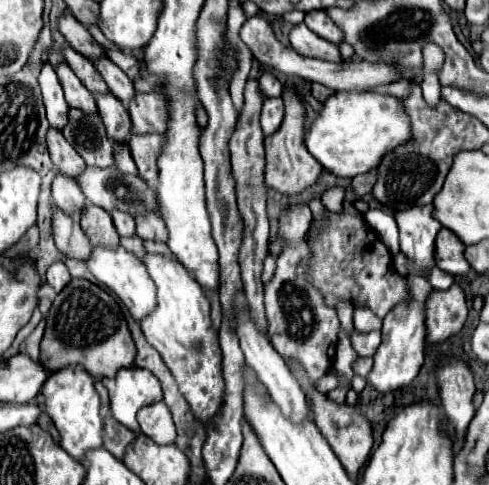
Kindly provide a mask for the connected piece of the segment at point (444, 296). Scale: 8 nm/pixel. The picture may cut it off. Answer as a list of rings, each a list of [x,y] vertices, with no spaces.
[[[455,283],[447,291],[433,291],[427,303],[429,341],[443,341],[463,327],[467,319],[467,301],[463,289]]]

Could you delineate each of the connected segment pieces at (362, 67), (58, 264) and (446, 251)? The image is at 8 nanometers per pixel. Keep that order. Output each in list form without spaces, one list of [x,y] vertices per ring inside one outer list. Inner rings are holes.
[[[259,15],[249,17],[243,27],[241,27],[241,39],[243,43],[251,49],[253,57],[267,65],[271,71],[279,71],[283,75],[293,75],[293,77],[301,77],[307,81],[317,81],[323,83],[325,87],[331,87],[335,91],[367,91],[371,87],[377,87],[381,83],[391,83],[397,81],[397,69],[395,65],[389,63],[367,63],[367,61],[343,61],[343,63],[331,63],[331,61],[323,61],[323,59],[313,59],[313,57],[305,57],[299,55],[293,47],[287,47],[285,43],[281,43],[273,31],[273,27]]]
[[[55,261],[55,263],[47,269],[47,283],[49,283],[57,293],[69,283],[69,279],[71,279],[71,275],[69,275],[69,271],[67,271],[67,267],[65,267],[63,261]]]
[[[449,229],[439,231],[437,247],[435,247],[435,263],[439,269],[443,269],[445,273],[449,273],[453,277],[467,275],[471,267],[465,261],[463,251],[465,251],[465,245],[453,231],[449,231]]]

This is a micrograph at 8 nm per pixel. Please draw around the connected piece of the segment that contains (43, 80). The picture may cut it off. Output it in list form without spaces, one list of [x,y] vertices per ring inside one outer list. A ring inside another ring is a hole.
[[[45,59],[45,65],[41,69],[41,75],[39,75],[39,87],[41,87],[41,93],[43,93],[43,103],[45,103],[45,109],[47,109],[49,123],[57,129],[63,129],[63,125],[67,121],[69,105],[63,97],[63,89],[57,81],[55,69],[51,67],[51,63],[47,59]]]

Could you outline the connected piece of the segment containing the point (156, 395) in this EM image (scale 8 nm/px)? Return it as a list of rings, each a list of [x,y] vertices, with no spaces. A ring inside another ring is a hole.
[[[127,367],[117,371],[111,379],[101,379],[101,383],[109,391],[111,399],[111,415],[123,423],[127,429],[133,429],[133,433],[139,433],[139,423],[135,419],[135,413],[151,403],[157,403],[163,399],[161,385],[157,377],[141,367]]]

